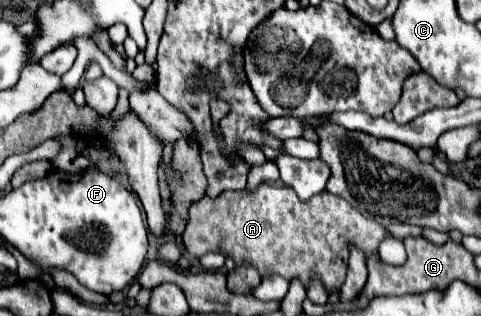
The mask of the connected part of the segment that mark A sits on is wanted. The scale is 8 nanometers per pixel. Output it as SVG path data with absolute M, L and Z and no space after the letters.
M262 184L256 190L228 190L218 198L204 196L190 206L190 216L182 242L192 256L220 252L236 264L250 262L264 274L280 274L286 280L298 278L308 286L310 278L320 278L334 292L346 276L346 244L358 244L370 256L388 232L374 220L362 216L346 200L320 192L302 202L288 186Z

